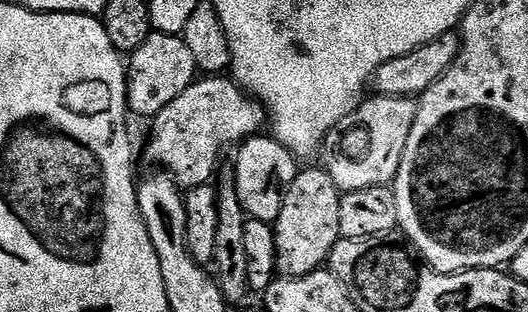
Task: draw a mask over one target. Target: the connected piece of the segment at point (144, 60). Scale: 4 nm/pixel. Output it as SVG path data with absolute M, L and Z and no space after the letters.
M154 32L147 38L145 45L130 52L127 72L127 106L139 115L154 117L169 105L197 78L197 68L189 45L185 45L182 34L166 35Z

